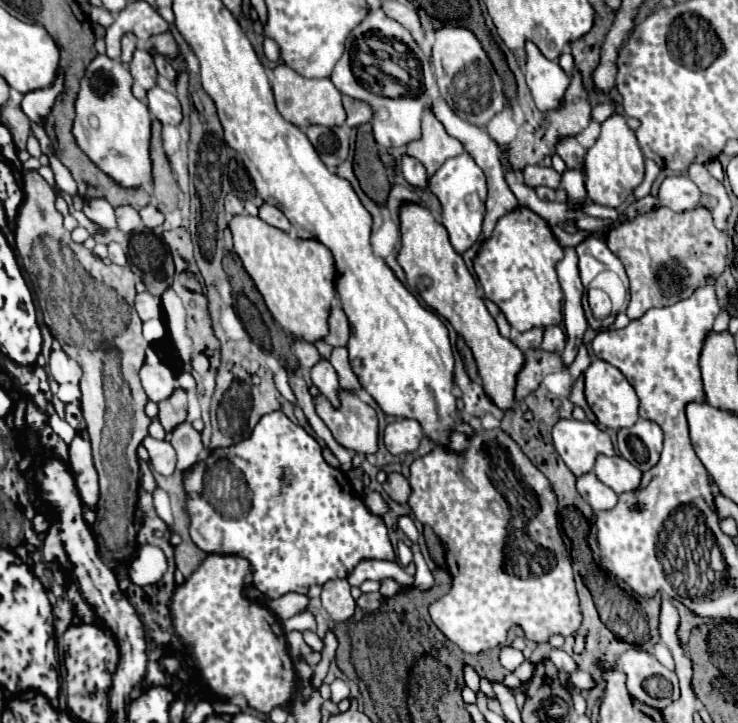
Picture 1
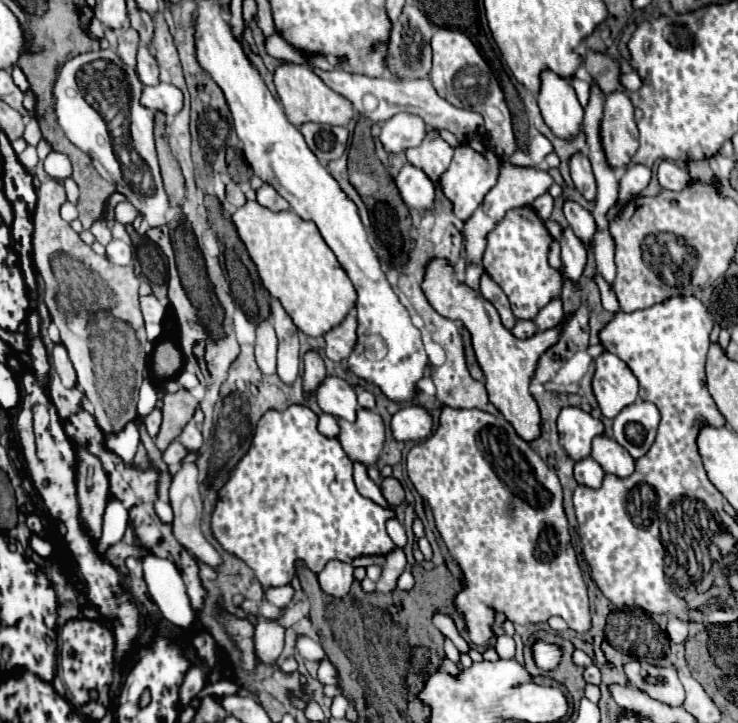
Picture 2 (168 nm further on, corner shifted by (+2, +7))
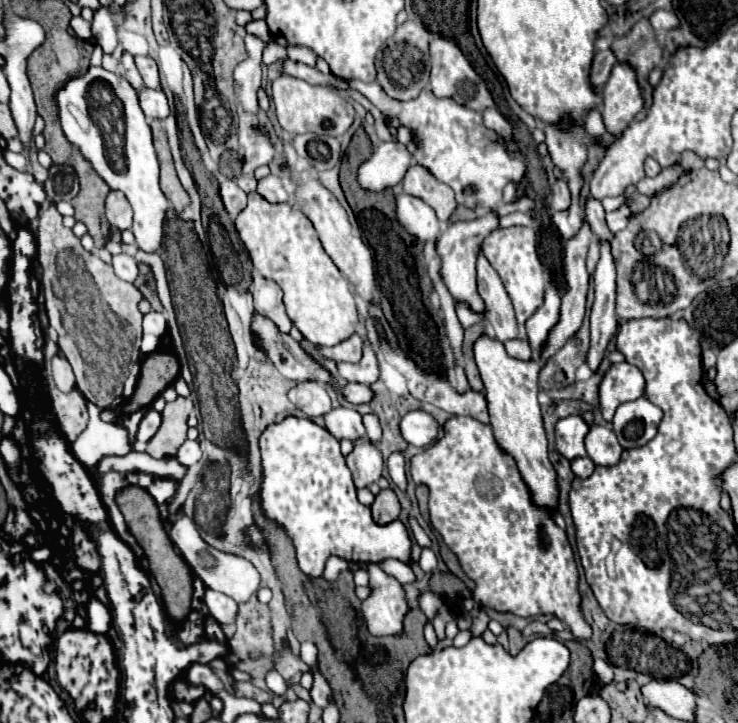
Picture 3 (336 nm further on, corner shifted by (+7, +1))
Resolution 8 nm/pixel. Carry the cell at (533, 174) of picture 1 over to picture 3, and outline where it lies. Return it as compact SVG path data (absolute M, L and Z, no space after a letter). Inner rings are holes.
M487 212L485 216L479 216L469 222L453 222L447 226L447 230L439 236L437 240L437 252L441 256L441 270L443 270L443 282L447 290L453 294L455 300L461 300L469 304L475 312L483 312L483 302L477 294L477 284L475 284L475 264L477 264L477 254L483 244L483 240L499 228L499 216L495 212Z

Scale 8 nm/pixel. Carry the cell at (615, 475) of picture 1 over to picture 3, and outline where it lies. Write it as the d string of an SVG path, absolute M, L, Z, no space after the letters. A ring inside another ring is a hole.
M591 426L585 438L585 448L597 466L615 466L623 454L611 426Z

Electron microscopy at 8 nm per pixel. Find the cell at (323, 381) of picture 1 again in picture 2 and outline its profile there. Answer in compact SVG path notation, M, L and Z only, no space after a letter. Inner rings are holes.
M328 376L320 388L318 388L318 404L326 414L332 414L336 418L354 422L356 420L356 410L358 410L358 398L354 388L336 378L336 376Z

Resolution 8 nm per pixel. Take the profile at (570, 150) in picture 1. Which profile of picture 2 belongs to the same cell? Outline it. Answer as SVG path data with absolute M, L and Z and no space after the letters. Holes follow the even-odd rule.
M586 154L572 156L570 158L570 172L572 172L572 180L574 180L574 186L578 188L578 192L588 202L594 202L594 198L596 198L596 180L594 180L588 156Z

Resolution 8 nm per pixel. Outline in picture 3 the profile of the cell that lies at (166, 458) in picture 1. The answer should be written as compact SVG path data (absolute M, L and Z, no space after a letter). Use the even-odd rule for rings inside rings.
M185 440L185 442L181 444L181 448L177 450L175 458L177 458L177 462L183 464L183 466L191 466L191 464L199 462L199 458L201 458L199 442L197 442L197 440Z

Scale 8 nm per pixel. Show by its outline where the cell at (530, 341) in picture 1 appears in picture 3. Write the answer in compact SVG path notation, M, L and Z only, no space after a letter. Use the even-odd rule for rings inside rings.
M515 338L515 340L507 340L505 342L505 348L507 348L507 354L513 356L513 358L519 358L519 360L529 360L531 358L531 344L523 338Z

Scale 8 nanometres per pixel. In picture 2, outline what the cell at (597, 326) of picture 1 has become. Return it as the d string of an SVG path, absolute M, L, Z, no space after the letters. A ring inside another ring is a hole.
M564 200L562 212L564 212L568 224L572 226L572 230L576 232L576 236L582 238L586 242L586 246L590 246L594 232L596 232L596 222L594 222L592 212L588 212L578 202L572 202L572 200Z

